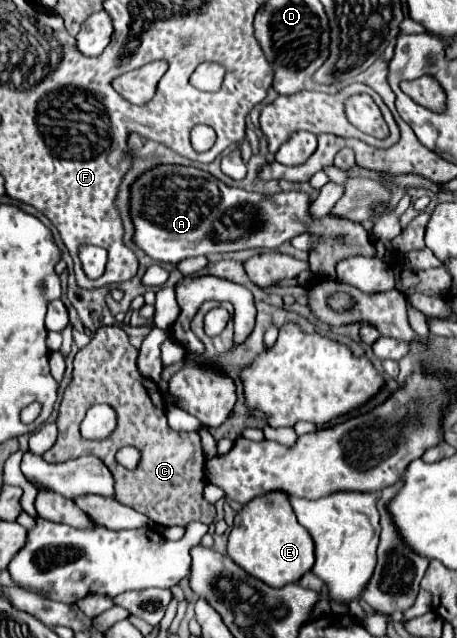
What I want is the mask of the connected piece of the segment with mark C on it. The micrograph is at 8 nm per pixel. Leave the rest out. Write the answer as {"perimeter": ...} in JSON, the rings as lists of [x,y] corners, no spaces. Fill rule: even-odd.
{"perimeter":[[[101,325],[97,329],[91,343],[87,347],[79,349],[79,353],[73,359],[73,381],[69,383],[69,387],[63,393],[63,401],[61,401],[59,417],[57,417],[59,435],[57,435],[55,445],[43,455],[43,459],[49,463],[61,463],[61,461],[69,461],[69,459],[91,453],[91,455],[99,457],[109,467],[109,471],[113,473],[115,499],[119,503],[133,507],[135,511],[147,515],[149,519],[153,519],[157,525],[163,525],[163,527],[171,527],[171,525],[183,525],[185,527],[191,521],[201,521],[205,525],[211,525],[215,521],[215,505],[207,503],[207,499],[203,497],[203,487],[207,481],[205,481],[205,453],[201,449],[199,435],[193,431],[191,433],[179,433],[167,425],[165,399],[163,399],[157,383],[149,381],[147,377],[143,377],[139,373],[135,361],[137,361],[137,349],[129,343],[129,337],[121,327]],[[93,403],[109,403],[117,411],[119,425],[109,439],[87,441],[79,435],[79,423],[85,417],[85,411]],[[125,445],[131,445],[131,447],[139,449],[139,453],[141,453],[141,459],[139,459],[135,469],[127,469],[115,459],[115,453]]]}

